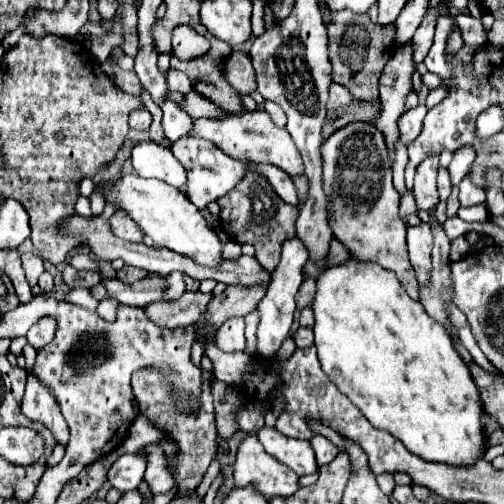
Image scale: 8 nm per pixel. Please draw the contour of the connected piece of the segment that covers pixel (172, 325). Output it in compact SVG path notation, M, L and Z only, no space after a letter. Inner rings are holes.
M183 293L177 301L155 301L145 305L147 317L165 329L179 329L193 325L199 319L199 313L207 309L207 301L211 301L211 293Z

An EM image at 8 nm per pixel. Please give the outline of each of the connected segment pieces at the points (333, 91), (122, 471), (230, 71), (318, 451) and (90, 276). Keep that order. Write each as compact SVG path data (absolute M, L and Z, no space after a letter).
M333 83L329 87L329 101L327 101L327 109L339 109L343 105L351 103L351 93L347 89L343 89L341 85Z
M125 453L111 465L107 479L121 493L133 491L143 481L145 465L147 465L147 459L143 453Z
M233 49L231 57L227 59L227 63L223 67L223 75L243 95L251 95L257 89L255 71L253 71L251 59L249 59L249 53L243 49Z
M315 435L309 443L311 443L311 447L313 447L315 455L317 455L317 465L319 467L331 463L337 457L337 453L339 453L339 449L329 439L325 439L321 435Z
M67 265L63 269L63 281L69 287L85 287L85 289L91 289L99 281L102 281L102 276L99 271L77 271L71 265Z

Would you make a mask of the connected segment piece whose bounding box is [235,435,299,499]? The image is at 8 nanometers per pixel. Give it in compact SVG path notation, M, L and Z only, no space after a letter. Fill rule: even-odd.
M255 435L241 441L237 463L235 463L235 483L237 487L253 485L261 495L269 497L289 497L299 489L299 477L283 463L271 457Z

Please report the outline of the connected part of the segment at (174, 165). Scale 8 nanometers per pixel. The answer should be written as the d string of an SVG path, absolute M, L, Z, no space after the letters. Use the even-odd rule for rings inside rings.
M143 141L135 145L135 149L131 151L131 163L139 177L161 179L185 191L185 183L187 183L185 167L173 157L171 149L165 149L151 141Z

